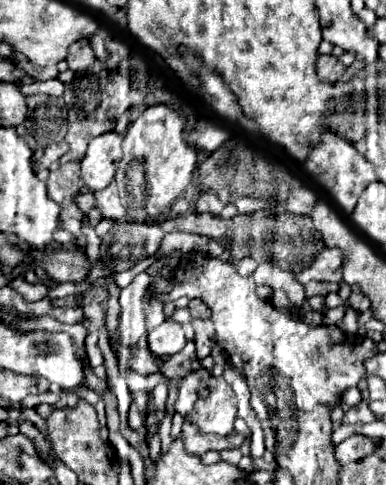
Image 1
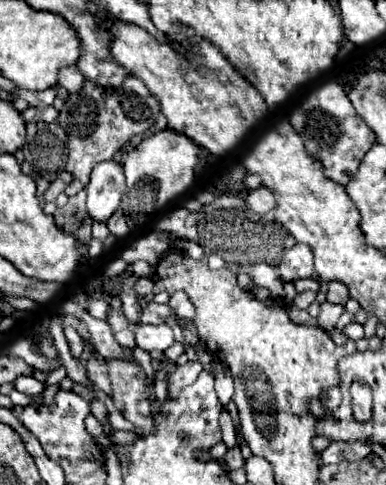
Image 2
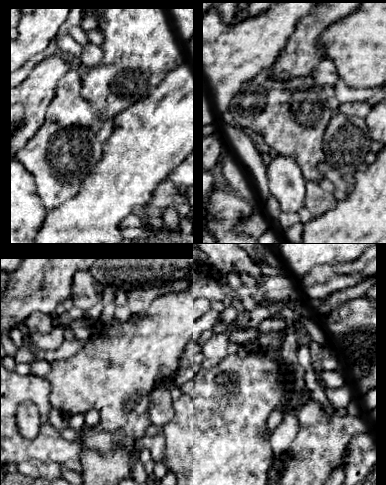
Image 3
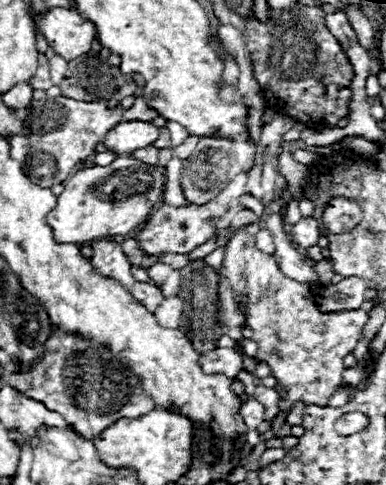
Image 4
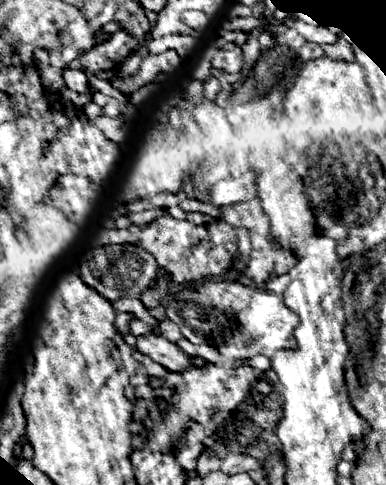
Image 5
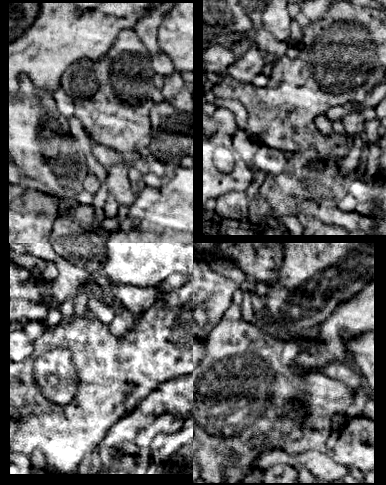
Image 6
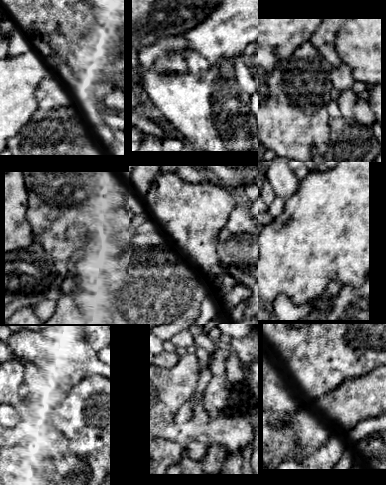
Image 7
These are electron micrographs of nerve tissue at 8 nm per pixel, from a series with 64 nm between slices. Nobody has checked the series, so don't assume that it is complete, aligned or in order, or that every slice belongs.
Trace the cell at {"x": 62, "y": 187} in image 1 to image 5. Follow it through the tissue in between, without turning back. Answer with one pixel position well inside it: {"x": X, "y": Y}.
{"x": 147, "y": 367}

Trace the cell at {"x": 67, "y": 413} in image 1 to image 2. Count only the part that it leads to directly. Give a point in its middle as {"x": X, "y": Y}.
{"x": 59, "y": 429}

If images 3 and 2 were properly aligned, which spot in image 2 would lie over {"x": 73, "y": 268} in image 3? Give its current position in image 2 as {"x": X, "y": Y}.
{"x": 308, "y": 237}

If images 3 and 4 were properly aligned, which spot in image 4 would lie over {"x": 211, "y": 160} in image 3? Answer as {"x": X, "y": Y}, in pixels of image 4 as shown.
{"x": 114, "y": 243}

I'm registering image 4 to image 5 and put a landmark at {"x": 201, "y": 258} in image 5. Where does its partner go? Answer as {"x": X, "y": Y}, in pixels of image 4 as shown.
{"x": 156, "y": 232}

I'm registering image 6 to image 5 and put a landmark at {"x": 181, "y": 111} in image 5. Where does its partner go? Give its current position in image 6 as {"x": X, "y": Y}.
{"x": 291, "y": 52}

